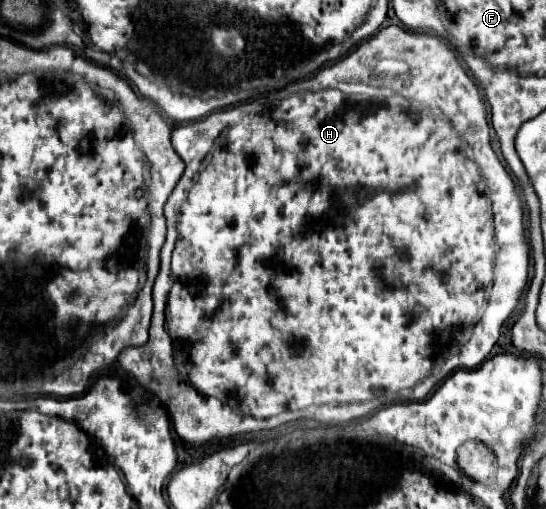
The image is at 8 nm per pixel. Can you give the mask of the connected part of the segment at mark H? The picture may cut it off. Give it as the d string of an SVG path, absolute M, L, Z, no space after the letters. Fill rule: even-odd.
M392 25L392 26L388 26L388 27L386 27L386 28L389 28L389 30L391 30L391 38L398 38L398 42L400 42L400 50L398 50L398 52L400 52L400 60L404 60L404 62L406 62L406 64L408 64L408 66L410 66L410 72L408 72L408 80L406 80L406 84L408 84L408 90L410 90L410 96L412 96L412 98L414 98L414 100L418 100L418 102L422 102L422 104L428 104L428 106L438 106L438 108L440 108L440 110L442 110L442 112L444 112L444 116L446 116L446 118L448 118L448 120L450 120L450 122L452 122L452 124L454 124L454 126L452 126L452 124L450 124L450 122L448 122L448 120L446 120L446 122L444 122L444 120L442 120L442 118L436 118L436 116L428 116L428 118L426 118L426 116L418 116L418 118L416 118L416 116L410 116L410 114L406 114L406 110L402 110L402 108L400 108L400 106L394 106L394 104L392 104L392 100L396 100L396 98L402 98L402 96L394 96L394 98L388 98L388 100L384 100L384 102L370 102L370 100L364 100L364 102L358 102L358 100L352 100L352 98L350 98L350 96L344 96L344 94L342 94L342 92L340 92L340 90L330 90L330 92L326 92L326 90L320 90L320 92L310 92L310 90L302 90L302 92L294 92L294 94L290 94L290 96L286 96L286 98L274 98L274 100L272 100L272 98L264 98L264 100L256 100L256 102L255 102L255 101L250 101L250 103L251 103L251 104L248 104L248 105L250 105L250 106L251 106L251 110L250 110L250 112L248 112L248 106L238 106L238 108L232 108L232 110L224 110L224 112L214 112L214 113L212 113L212 114L210 114L210 116L208 116L208 118L204 118L204 120L196 120L196 122L190 122L190 124L184 124L184 126L180 126L180 128L176 128L176 130L174 130L174 132L172 132L172 146L174 146L174 150L176 150L176 152L178 152L178 156L180 156L180 158L182 158L182 160L184 160L184 164L186 164L186 172L184 172L184 176L182 176L182 178L180 178L180 182L178 182L178 184L176 184L176 188L174 188L174 192L172 192L172 194L170 194L170 198L168 198L168 202L166 202L166 206L164 206L164 214L166 214L166 224L168 224L168 234L166 234L166 242L164 242L164 248L162 248L162 254L160 254L160 258L162 258L162 264L160 264L160 274L158 274L158 278L156 278L156 284L154 284L154 290L152 290L152 300L154 300L154 314L152 314L152 326L150 326L150 340L148 340L148 342L146 342L146 344L144 344L144 346L140 346L140 348L126 348L126 350L122 350L122 354L120 354L120 356L118 356L118 364L120 364L120 368L122 368L122 370L124 370L124 372L125 372L125 373L126 373L126 374L127 374L127 376L128 376L128 377L129 377L129 378L130 378L130 379L132 379L132 380L133 380L133 381L136 381L136 383L138 383L138 386L139 386L139 387L140 387L140 388L142 388L142 391L139 391L139 392L143 392L143 393L145 393L145 394L146 394L146 395L150 395L150 396L153 396L153 397L154 397L154 398L158 398L158 400L160 400L160 402L162 402L162 406L164 406L164 408L166 408L166 410L168 410L168 414L170 414L170 418L172 418L172 424L174 424L174 430L176 430L176 434L178 434L178 436L180 436L180 438L182 438L182 440L186 440L186 442L188 442L188 444L194 444L194 446L202 446L202 444L206 444L206 442L210 442L210 440L218 440L218 438L230 438L230 436L236 436L236 434L244 434L244 432L252 432L252 430L268 430L268 428L276 428L276 426L278 426L278 424L282 424L282 422L286 422L286 420L288 420L288 418L286 418L286 416L288 416L288 414L280 414L280 416L276 416L276 418L270 418L270 420L258 420L258 418L252 418L252 416L242 416L242 414L238 414L238 412L234 412L234 410L232 410L232 408L230 408L230 406L224 406L224 404L220 404L220 400L222 400L222 402L226 402L226 400L228 400L228 392L230 392L230 390L234 390L234 382L236 382L236 378L237 378L237 379L238 379L238 380L237 380L237 384L236 384L236 390L237 390L237 392L242 392L242 385L246 385L246 388L247 388L247 379L246 379L246 381L245 381L245 383L243 383L243 384L242 384L242 377L240 377L240 379L239 379L239 378L238 378L238 374L240 374L240 368L258 368L258 364L264 364L264 368L266 368L266 376L268 376L268 378L270 378L270 382L272 382L272 386L274 386L274 388L276 388L276 390L278 390L278 392L282 392L282 394L284 394L284 396L286 396L286 400L288 400L288 408L290 408L290 406L292 406L292 404L296 404L296 410L298 410L298 408L300 408L300 406L302 406L302 408L306 408L306 406L312 406L312 404L326 404L326 402L340 402L340 404L354 404L354 402L368 402L368 400L374 400L374 398L382 398L382 396L386 396L386 394L398 394L398 398L402 398L402 400L420 400L420 392L431 392L431 390L433 390L433 389L434 389L434 388L435 388L435 387L436 387L436 386L438 386L438 385L439 385L439 384L438 384L438 383L441 383L441 382L443 382L443 381L444 381L444 379L445 379L445 378L446 378L446 377L448 377L448 376L449 376L449 375L450 375L450 374L451 374L451 368L439 368L439 365L438 365L438 361L432 361L432 358L435 358L435 357L434 357L434 355L433 355L433 354L434 354L434 348L432 348L432 338L434 338L434 334L440 334L440 332L442 332L442 330L446 330L446 328L454 328L454 326L462 326L462 324L464 324L464 322L466 322L466 320L468 320L468 322L472 322L472 320L476 320L476 314L478 314L478 296L480 296L480 292L482 292L482 290L484 290L484 284L490 284L490 280L494 280L494 282L492 282L492 288L490 288L490 294L488 294L488 306L486 306L486 312L484 312L484 316L482 316L482 320L480 320L480 322L478 322L478 324L476 324L476 326L474 326L474 332L472 332L472 338L470 338L470 340L468 340L468 344L464 344L464 348L462 348L462 354L460 354L460 356L458 356L458 368L478 368L478 366L480 366L480 364L482 364L482 362L484 362L484 360L486 360L486 356L488 356L488 354L490 354L490 350L492 350L492 348L494 348L494 344L496 344L496 342L498 342L498 338L500 338L500 328L502 328L502 324L504 324L504 322L506 322L506 318L508 318L508 316L510 316L510 314L512 314L512 310L514 310L514 308L516 308L516 304L518 304L518 298L520 298L520 294L522 294L522 290L524 290L524 286L526 286L526 282L528 282L528 244L526 244L526 236L524 236L524 222L522 222L522 204L520 204L520 198L518 198L518 194L516 194L516 188L514 188L514 182L512 182L512 178L510 178L510 174L508 174L508 172L506 172L506 168L504 168L504 166L502 166L502 164L500 164L500 160L498 160L498 156L496 156L496 154L494 154L494 150L492 150L492 146L490 146L490 130L488 130L488 120L487 120L487 112L486 112L486 111L487 111L487 107L486 107L486 106L484 106L484 102L482 102L482 98L480 98L480 92L478 92L478 88L476 88L476 84L474 84L474 82L472 82L472 78L470 78L470 76L468 76L468 74L466 74L466 70L464 70L464 68L462 68L462 66L460 66L460 62L458 62L458 58L456 58L456 54L454 54L454 52L452 52L452 50L450 50L450 48L448 48L448 46L446 46L446 44L444 44L444 42L442 42L442 40L440 40L440 38L436 38L436 36L432 36L432 34L414 34L414 32L406 32L406 29L403 29L403 28L400 28L400 27L399 27L399 26L396 26L396 25ZM454 128L456 128L456 130L458 130L458 132L460 132L460 134L464 134L464 138L466 138L466 142L468 142L468 144L470 144L470 146L472 146L472 150L474 150L474 162L475 162L475 163L474 163L474 164L478 164L478 168L480 168L480 170L482 170L482 176L484 176L484 180L486 180L486 184L488 184L488 188L490 188L490 192L492 192L492 193L490 193L490 194L487 194L487 195L485 195L485 196L486 196L486 197L485 197L485 198L484 198L484 194L480 194L480 192L478 192L478 186L476 186L476 184L474 184L474 182L470 182L470 176L460 176L460 174L462 174L462 172L460 172L460 170L458 170L458 168L460 168L460 166L454 166L454 164L448 164L448 156L450 156L450 154L446 154L446 146L448 146L448 142L450 142L450 144L456 144L456 142L460 142L460 136L458 136L458 134L456 134L456 130L454 130ZM216 138L218 138L218 142L216 142L216 146L214 146L214 154L212 154L212 160L210 160L210 164L208 164L208 166L206 166L206 170L204 170L204 172L200 172L200 176L198 176L198 180L196 180L196 184L194 184L194 178L196 178L196 174L198 174L198 168L200 168L200 162L202 162L202 160L204 160L204 158L206 158L206 154L208 154L208 150L210 150L210 148L212 148L212 144L214 144L214 140L216 140ZM416 150L422 150L422 152L424 152L424 156L422 156L422 158L418 158L418 154L416 154ZM442 166L446 166L446 168L444 168L444 172L446 172L446 176L450 176L450 178L446 178L446 180L438 180L438 176L442 176L442 174L438 174L438 172L440 172L440 170L442 170ZM322 170L334 170L334 184L326 184L326 188L322 188L322 184L314 184L314 180L318 180L318 176L322 176ZM186 196L188 196L188 202L187 202L187 204L186 204L186 206L182 206L182 202L184 202L184 200L186 200ZM492 208L494 208L494 224L496 224L496 238L494 238L494 236L492 236L492 232L494 232L494 224L492 224L492 222L490 222L490 218L488 218L488 212L492 212ZM396 240L402 240L402 250L404 250L404 248L406 248L406 250L408 250L408 252L406 252L406 256L410 256L410 264L406 264L406 260L398 260L398 258L400 258L400 252L402 252L402 250L400 250L400 248L398 248L398 242L396 242ZM494 254L495 254L495 257L494 257L494 258L493 258L493 259L492 259L492 260L493 260L493 263L495 263L495 264L494 264L494 270L492 270L492 268L486 268L486 262L484 262L484 268L480 268L480 266L482 266L482 264L476 264L476 258L492 258L492 256L494 256ZM206 336L212 336L212 342L216 342L216 344L206 344ZM172 344L174 344L174 360L176 360L176 362L178 362L178 364L182 364L182 366L184 366L184 370L186 370L186 374L188 374L188 382L190 382L190 384L192 384L192 386L194 386L194 388L196 388L196 390L198 390L198 392L200 392L200 394L202 394L202 396L198 396L198 394L196 394L196 390L194 390L194 388L192 388L192 386L188 386L188 384L184 384L184 382L180 382L180 380L178 380L178 370L176 370L176 366L174 366L174 360L172 360Z

